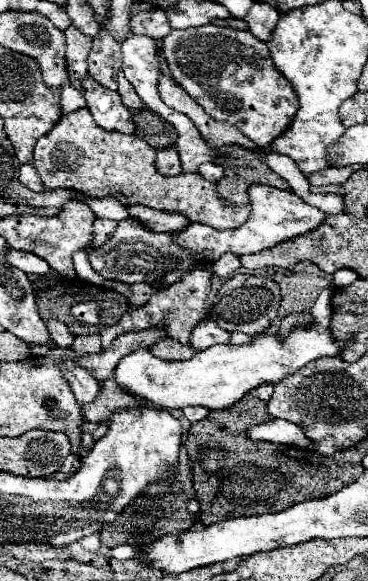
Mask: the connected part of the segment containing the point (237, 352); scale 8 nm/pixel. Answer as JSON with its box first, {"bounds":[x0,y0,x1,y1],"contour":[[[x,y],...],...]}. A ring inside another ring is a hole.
{"bounds":[113,289,341,409],"contour":[[[325,289],[313,309],[313,325],[297,327],[279,343],[275,335],[257,335],[251,345],[213,345],[205,351],[197,351],[187,361],[161,361],[147,349],[139,349],[123,357],[113,373],[113,379],[129,395],[137,395],[157,407],[183,409],[187,405],[203,405],[207,409],[225,409],[239,401],[249,389],[263,383],[279,383],[285,375],[297,371],[319,357],[335,357],[341,345],[331,337],[331,289]]]}

